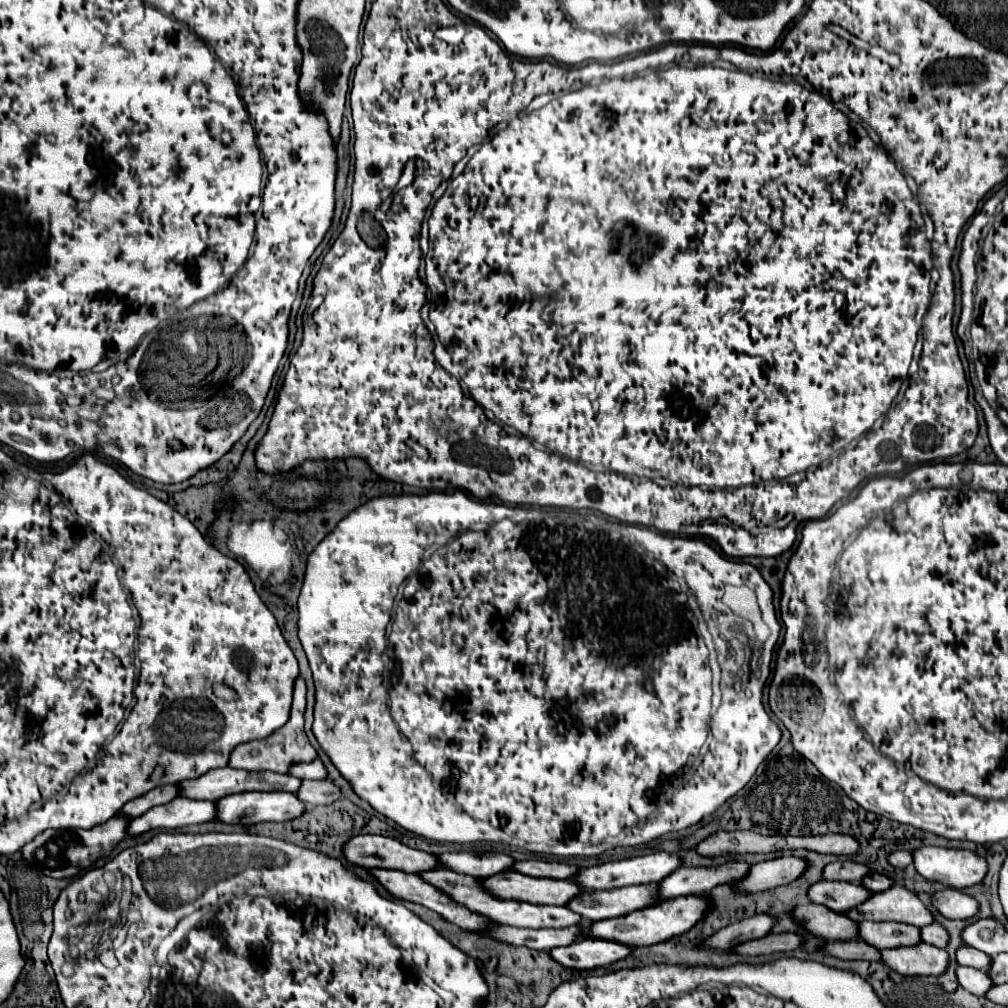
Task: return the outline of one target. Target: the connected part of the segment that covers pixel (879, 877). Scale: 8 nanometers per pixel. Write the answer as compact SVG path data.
M873 872L869 874L865 880L863 880L863 886L867 886L869 890L873 892L883 892L885 888L891 888L895 882L891 878L887 878L885 874L879 874L879 872Z

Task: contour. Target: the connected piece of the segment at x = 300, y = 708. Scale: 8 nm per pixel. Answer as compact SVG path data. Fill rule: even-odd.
M297 678L289 722L283 728L279 728L277 732L273 732L271 736L263 738L263 740L239 744L229 758L229 766L231 768L243 768L243 770L255 770L255 772L263 772L263 770L289 772L289 768L295 766L295 764L315 760L317 750L311 746L311 742L309 742L309 738L303 730L303 712L305 712L305 682L303 682L303 678Z

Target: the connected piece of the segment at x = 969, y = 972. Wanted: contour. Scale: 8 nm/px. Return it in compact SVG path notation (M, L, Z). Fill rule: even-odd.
M967 966L957 968L957 978L959 978L961 986L965 986L969 992L973 992L977 996L985 996L995 986L995 982L991 980L991 976L985 970L975 970L975 968L967 968Z

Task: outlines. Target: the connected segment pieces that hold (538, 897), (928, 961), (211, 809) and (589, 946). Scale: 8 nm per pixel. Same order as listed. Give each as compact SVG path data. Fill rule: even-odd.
M501 872L497 876L485 878L485 886L493 896L501 896L503 900L521 900L529 904L569 904L575 896L581 894L581 886L575 884L575 880L555 880L555 878L533 878L533 876L523 876L519 872Z
M919 944L913 948L881 950L883 964L905 976L941 976L949 966L949 954L941 948Z
M175 798L169 804L155 806L143 816L135 818L133 824L129 824L131 836L143 834L147 830L157 830L157 828L181 828L189 824L203 824L203 822L213 822L217 818L217 804L209 800L189 800L189 798Z
M585 938L585 940L579 940L579 944L571 944L565 948L553 948L549 954L565 968L591 970L599 966L609 966L621 958L627 958L631 952L633 948L621 942Z

